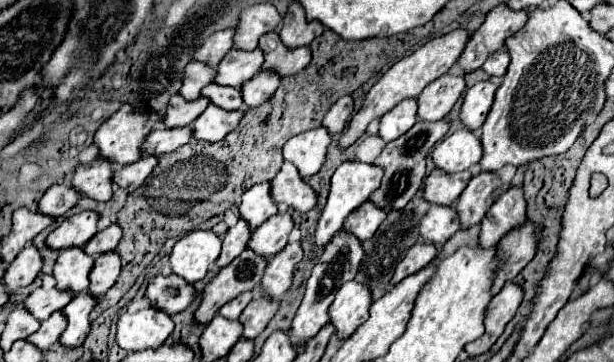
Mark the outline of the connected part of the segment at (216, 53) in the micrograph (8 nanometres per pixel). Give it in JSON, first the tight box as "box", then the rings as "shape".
{"box":[193,29,233,67],"shape":[[[233,29],[217,31],[193,53],[193,61],[201,61],[209,67],[215,67],[231,47],[233,47]]]}

